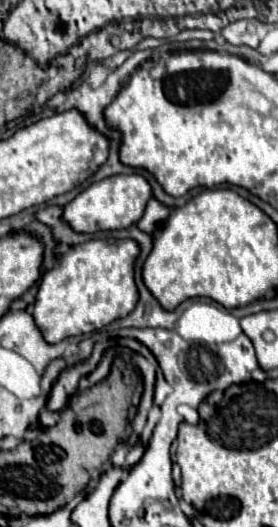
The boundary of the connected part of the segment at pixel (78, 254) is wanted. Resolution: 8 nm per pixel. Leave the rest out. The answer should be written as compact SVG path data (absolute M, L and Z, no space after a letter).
M92 239L82 245L76 245L70 253L66 253L64 259L60 259L58 265L42 277L40 291L32 307L36 325L42 329L46 341L58 343L64 337L92 333L112 323L114 319L126 317L140 299L138 287L134 281L134 265L138 255L140 255L140 245L134 239Z

